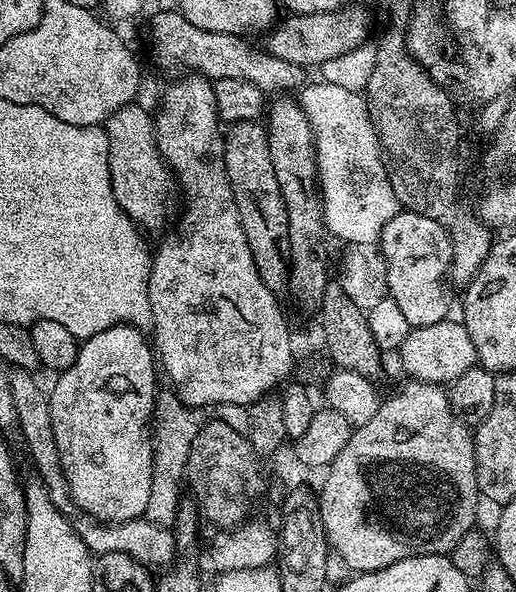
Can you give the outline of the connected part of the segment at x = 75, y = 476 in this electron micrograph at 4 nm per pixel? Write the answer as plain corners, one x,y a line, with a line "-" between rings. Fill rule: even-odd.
119,325
112,329
106,329
104,333
96,333
91,339
85,340
79,346
78,355
74,358
74,364
67,371
57,376
58,384
54,387
54,395
50,399
50,412
52,413
52,436
58,451
62,454
62,467
66,470
66,479
72,486
78,487
78,503
94,515
95,520
119,523
125,519
140,519
146,515
148,509
148,497
152,494
152,465
154,464
154,445
152,442
152,420
154,418
154,367
156,371
156,355
152,350
141,330
133,325

